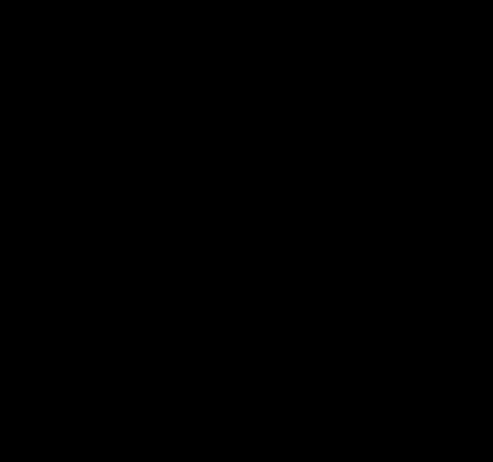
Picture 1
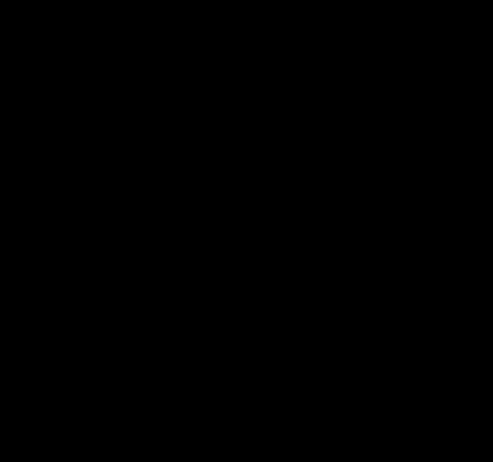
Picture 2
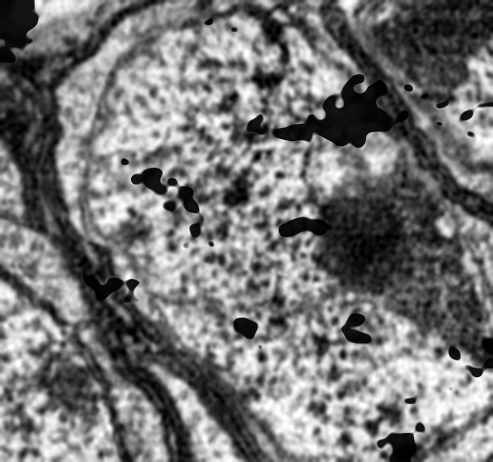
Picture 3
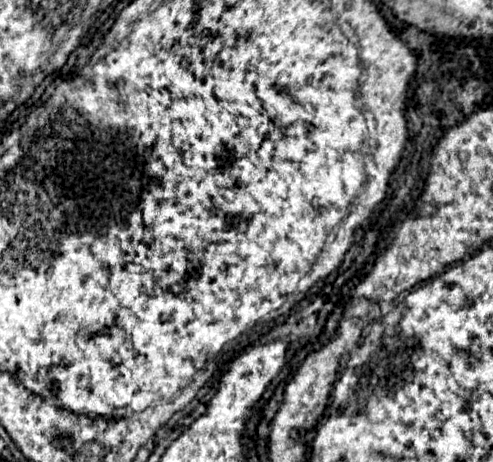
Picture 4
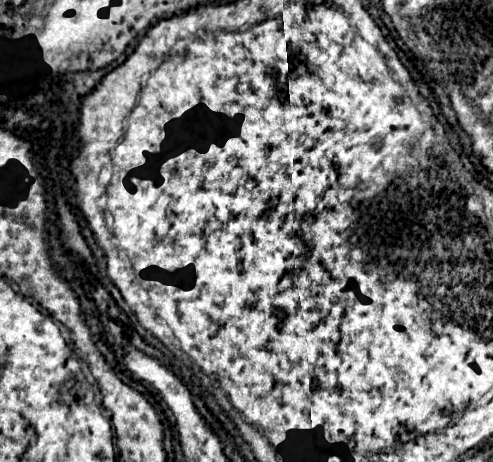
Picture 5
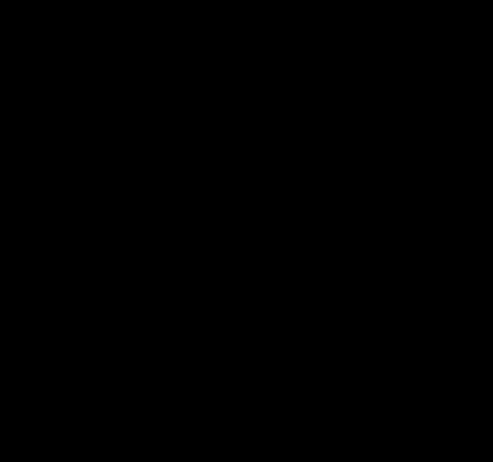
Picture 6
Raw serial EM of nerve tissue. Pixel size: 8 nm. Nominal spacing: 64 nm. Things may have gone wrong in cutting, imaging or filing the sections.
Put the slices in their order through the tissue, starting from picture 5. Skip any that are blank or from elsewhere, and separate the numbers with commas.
5, 3, 4

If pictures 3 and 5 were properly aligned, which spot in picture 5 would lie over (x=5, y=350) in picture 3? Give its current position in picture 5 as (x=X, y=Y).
(x=6, y=351)

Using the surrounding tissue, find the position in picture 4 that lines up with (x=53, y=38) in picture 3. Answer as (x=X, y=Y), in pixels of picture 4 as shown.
(x=424, y=22)

